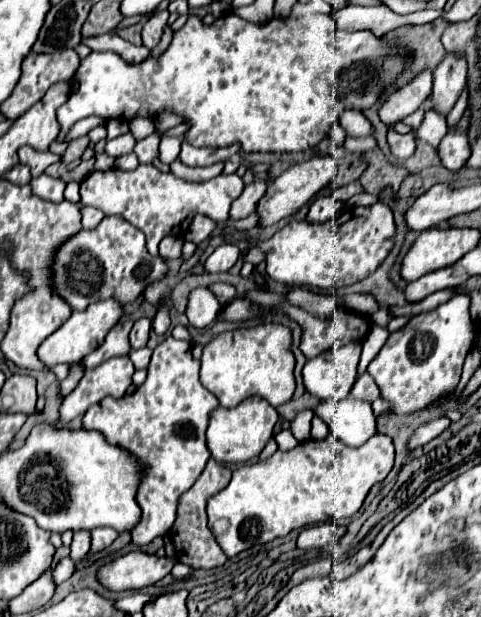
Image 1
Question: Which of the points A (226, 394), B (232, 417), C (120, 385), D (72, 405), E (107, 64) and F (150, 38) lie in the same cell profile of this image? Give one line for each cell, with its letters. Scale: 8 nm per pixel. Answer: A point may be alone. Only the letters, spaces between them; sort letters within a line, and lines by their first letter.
A
B
C D
E
F

